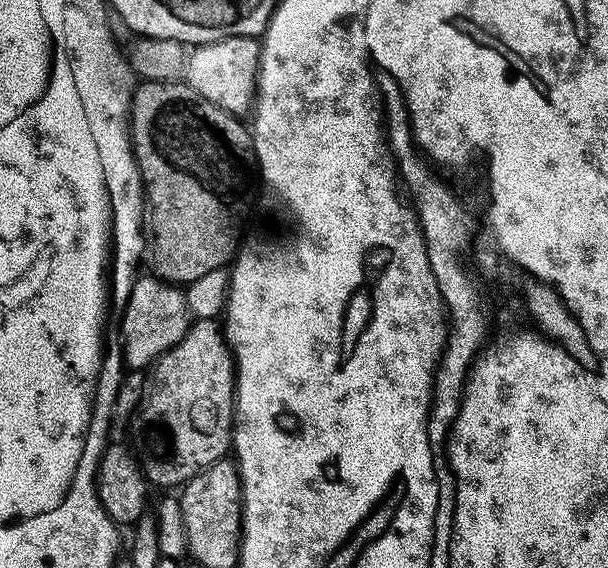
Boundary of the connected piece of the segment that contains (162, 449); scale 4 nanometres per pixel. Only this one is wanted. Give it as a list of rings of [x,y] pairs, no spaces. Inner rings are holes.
[[[196,319],[184,337],[155,361],[149,374],[151,384],[149,380],[137,411],[137,424],[143,427],[141,467],[148,485],[175,490],[198,472],[224,459],[233,448],[237,365],[220,321]]]

